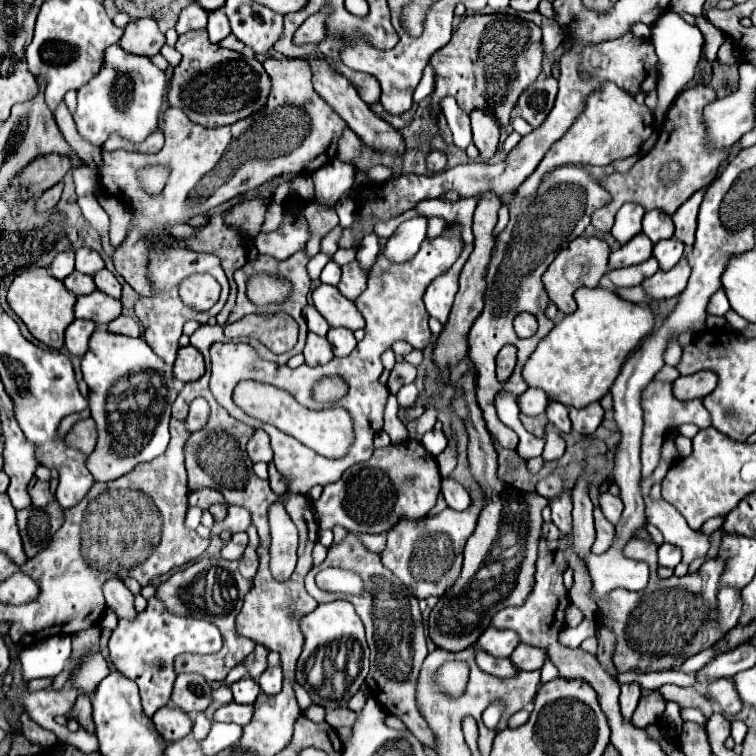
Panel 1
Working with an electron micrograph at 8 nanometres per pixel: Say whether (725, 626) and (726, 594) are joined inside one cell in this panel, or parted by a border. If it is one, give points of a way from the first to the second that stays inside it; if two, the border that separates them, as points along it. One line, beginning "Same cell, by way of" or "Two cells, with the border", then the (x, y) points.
Same cell, by way of (727, 610)

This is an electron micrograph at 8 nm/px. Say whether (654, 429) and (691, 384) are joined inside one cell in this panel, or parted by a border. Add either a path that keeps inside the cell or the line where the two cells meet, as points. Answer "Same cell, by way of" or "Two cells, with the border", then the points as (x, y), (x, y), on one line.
Two cells, with the border (673, 383), (672, 390), (674, 391), (675, 397), (677, 397), (677, 399), (689, 400), (696, 398), (704, 398)

